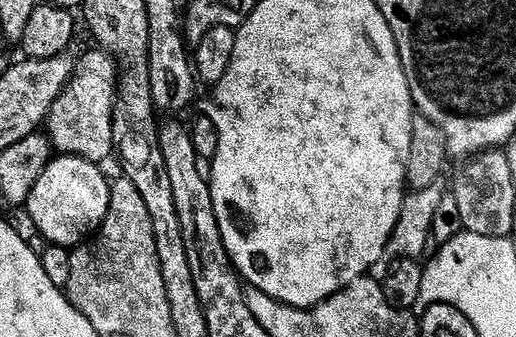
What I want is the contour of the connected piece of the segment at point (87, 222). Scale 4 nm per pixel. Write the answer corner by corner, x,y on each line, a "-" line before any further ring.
67,154
54,157
47,164
43,176
39,176
35,188
31,190
27,211
29,210
29,218
33,221
34,228
51,245
76,248
100,230
109,211
109,188
111,185
110,179
105,179
105,174
101,169
102,167
96,162
89,162
86,158
77,158
74,154

